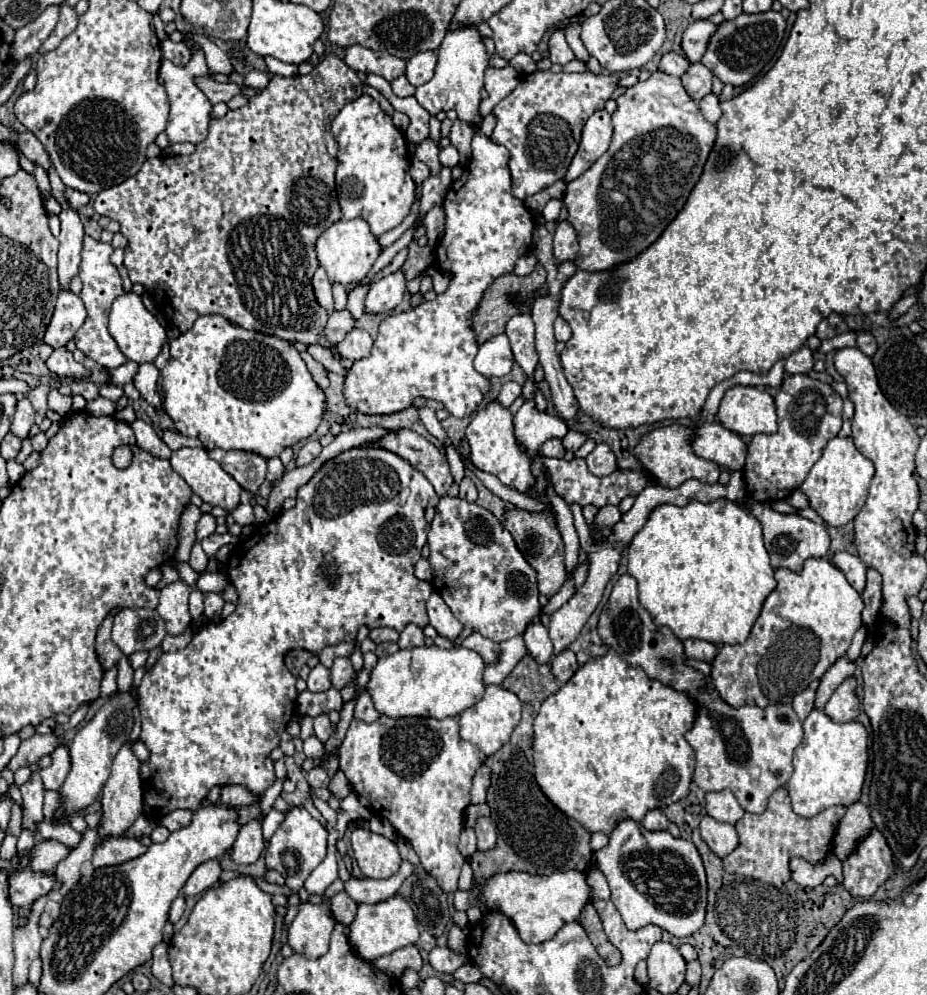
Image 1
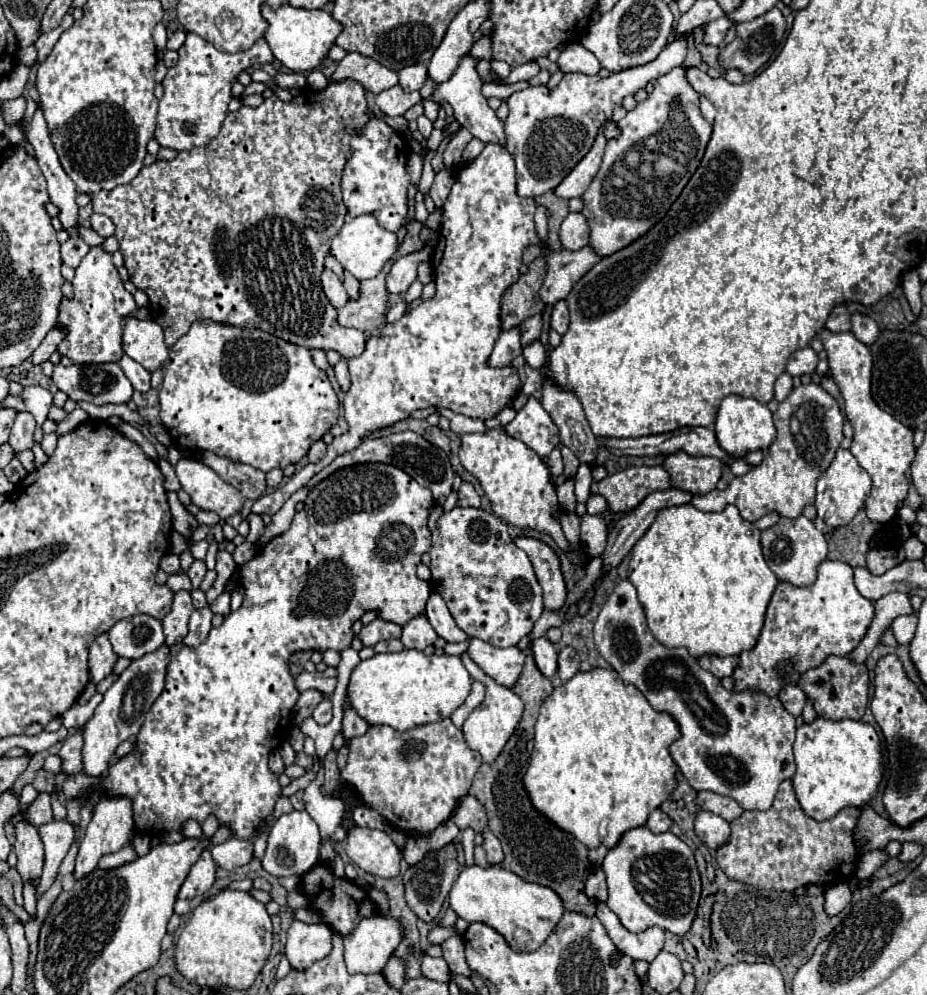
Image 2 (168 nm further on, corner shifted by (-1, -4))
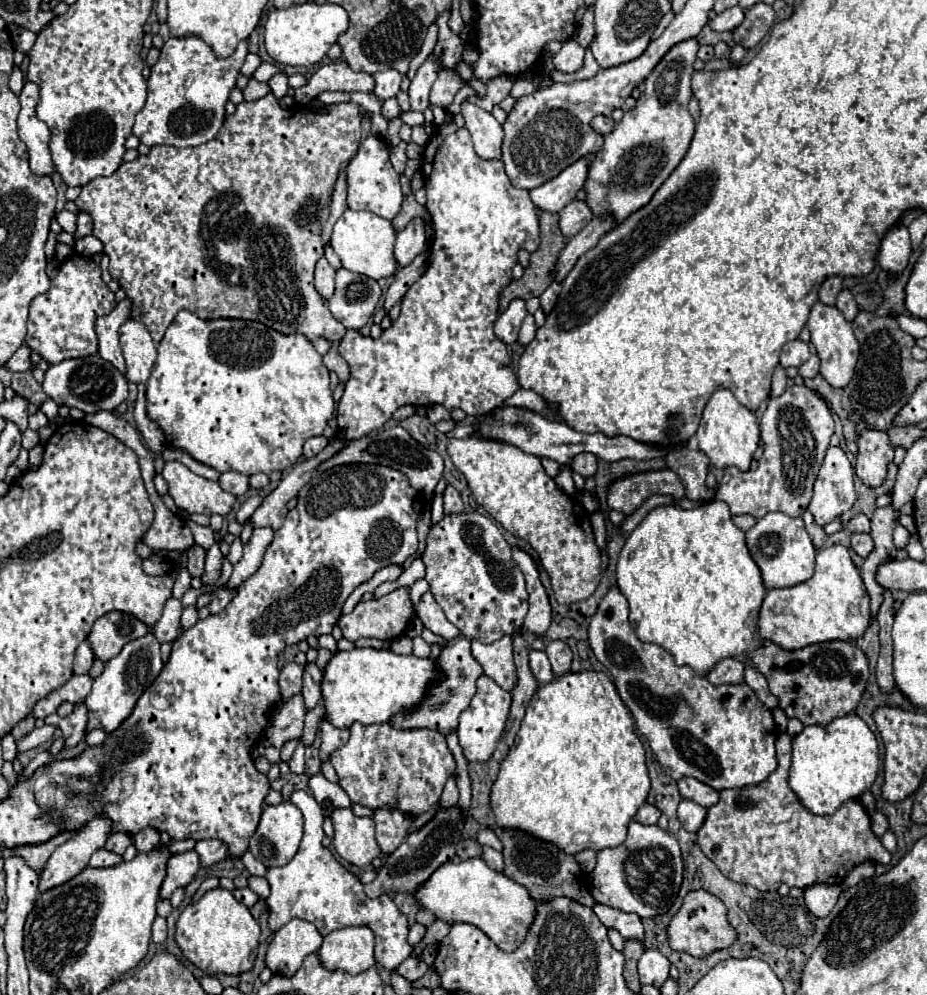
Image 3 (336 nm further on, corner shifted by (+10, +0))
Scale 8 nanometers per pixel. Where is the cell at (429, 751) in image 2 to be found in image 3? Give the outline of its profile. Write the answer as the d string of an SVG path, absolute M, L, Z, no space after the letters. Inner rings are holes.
M355 722L349 742L331 754L331 764L353 804L371 810L399 806L411 816L437 806L447 778L455 774L455 758L443 734L435 734L435 730L391 730L389 724L365 726Z

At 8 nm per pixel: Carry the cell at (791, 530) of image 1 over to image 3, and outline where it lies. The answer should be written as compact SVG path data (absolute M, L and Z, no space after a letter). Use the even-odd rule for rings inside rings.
M769 512L765 518L757 520L757 524L749 532L745 532L745 542L751 552L751 558L761 570L763 586L767 590L789 588L813 576L815 548L805 530L803 518L791 518L783 512Z

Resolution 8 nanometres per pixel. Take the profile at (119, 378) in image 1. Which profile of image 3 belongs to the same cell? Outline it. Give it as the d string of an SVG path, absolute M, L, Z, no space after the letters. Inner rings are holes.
M91 354L87 358L63 360L59 364L49 366L43 380L43 392L59 406L77 408L85 414L95 414L101 410L113 412L127 398L125 382L125 376L115 366L111 366L111 362L103 360L99 354Z

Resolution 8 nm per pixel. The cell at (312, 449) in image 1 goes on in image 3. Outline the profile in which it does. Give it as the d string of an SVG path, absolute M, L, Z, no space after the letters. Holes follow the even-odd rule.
M325 436L309 438L309 440L305 442L305 446L303 446L303 456L305 456L305 458L315 456L317 452L321 452L321 450L327 446L327 442L329 442L329 438L325 438Z

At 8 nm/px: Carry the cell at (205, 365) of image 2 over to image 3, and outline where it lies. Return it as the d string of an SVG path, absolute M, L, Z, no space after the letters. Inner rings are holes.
M181 310L175 320L169 324L163 340L157 346L159 358L155 362L155 368L147 380L147 416L157 422L157 426L163 430L165 440L173 448L185 450L191 458L197 462L215 468L217 472L241 472L245 476L253 476L257 472L271 474L273 470L287 470L291 468L303 454L303 444L311 436L321 436L327 428L327 422L331 420L335 412L333 394L329 388L329 370L325 368L321 354L315 350L315 346L303 336L303 334L281 334L261 322L253 320L201 320L195 314Z

